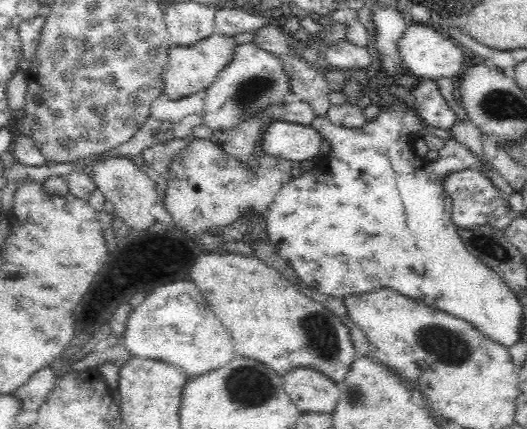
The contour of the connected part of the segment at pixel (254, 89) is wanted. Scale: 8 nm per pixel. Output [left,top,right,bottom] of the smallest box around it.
[202,43,289,131]

